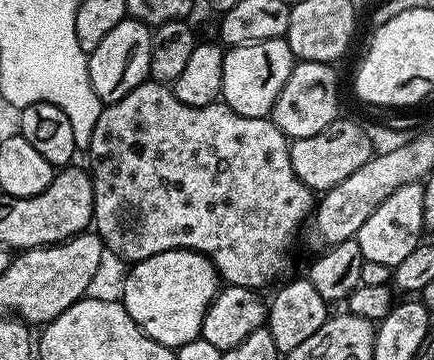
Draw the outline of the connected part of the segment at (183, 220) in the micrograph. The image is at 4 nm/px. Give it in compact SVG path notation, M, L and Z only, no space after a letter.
M146 80L140 82L123 100L110 102L102 109L99 121L95 123L95 132L91 132L91 144L87 151L89 163L87 169L93 175L93 220L92 229L101 238L106 251L110 255L118 254L125 264L142 262L151 256L159 256L159 252L168 250L197 250L205 254L213 262L218 275L228 285L242 286L248 290L260 291L261 286L273 282L277 278L277 250L285 250L293 233L301 226L301 221L308 219L315 209L315 194L295 176L295 168L291 168L289 155L290 139L269 118L248 118L239 116L230 106L214 104L211 106L192 106L183 104L173 94L168 85Z

